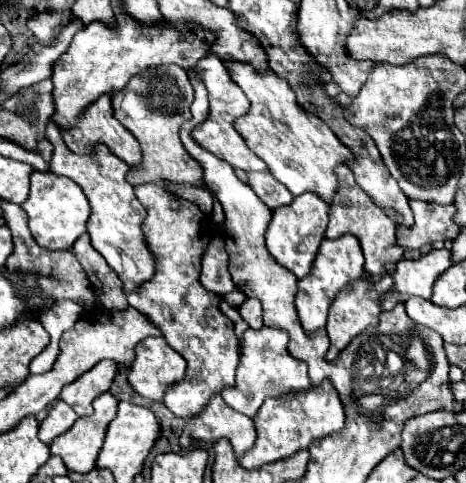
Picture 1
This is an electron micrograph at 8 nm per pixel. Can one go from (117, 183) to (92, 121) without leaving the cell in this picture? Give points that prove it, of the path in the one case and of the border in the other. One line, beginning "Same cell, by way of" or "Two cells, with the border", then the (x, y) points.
Two cells, with the border (62, 131), (61, 136), (72, 153), (93, 156), (98, 145), (104, 145), (110, 153), (120, 158), (120, 161), (126, 162), (131, 168)

